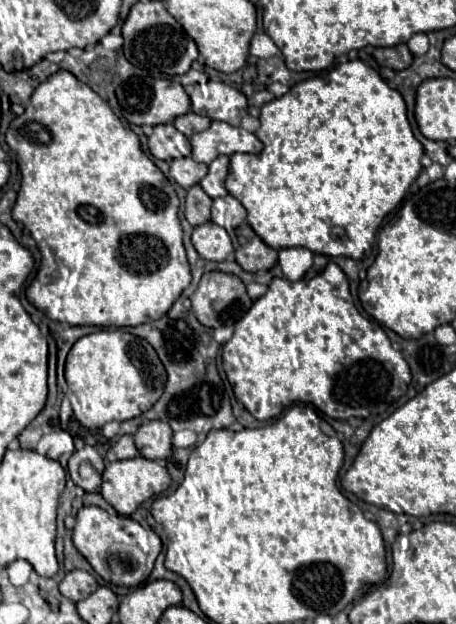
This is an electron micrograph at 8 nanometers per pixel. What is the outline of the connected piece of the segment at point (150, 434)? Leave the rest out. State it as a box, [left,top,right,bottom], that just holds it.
[133,421,173,461]

